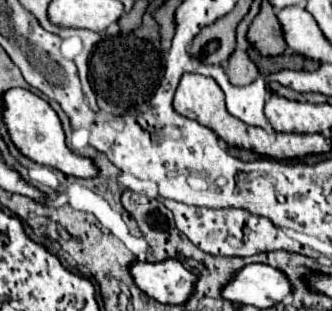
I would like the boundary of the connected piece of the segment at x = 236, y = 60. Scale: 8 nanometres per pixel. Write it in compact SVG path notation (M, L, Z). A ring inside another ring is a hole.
M240 32L236 48L230 54L228 62L224 64L224 72L226 72L226 76L228 76L232 86L246 86L246 84L250 84L258 76L258 70L252 64L252 60L248 58L246 50L248 50L248 42L246 42L244 34Z

